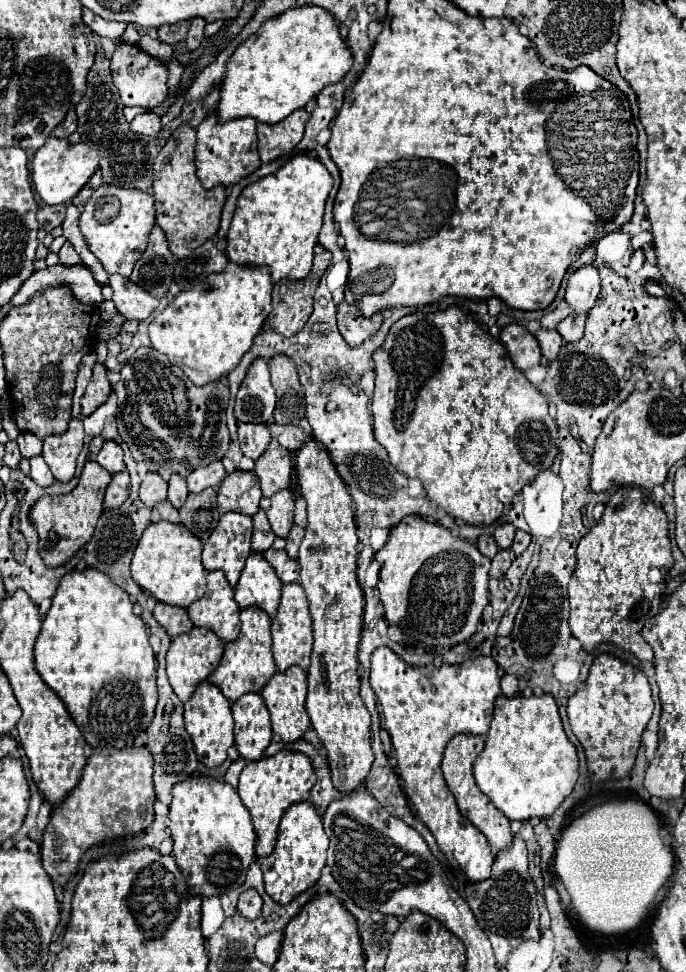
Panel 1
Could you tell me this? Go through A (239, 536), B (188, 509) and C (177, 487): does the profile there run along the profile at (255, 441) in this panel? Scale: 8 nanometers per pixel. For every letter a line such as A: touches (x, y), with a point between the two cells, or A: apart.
A: apart
B: apart
C: apart

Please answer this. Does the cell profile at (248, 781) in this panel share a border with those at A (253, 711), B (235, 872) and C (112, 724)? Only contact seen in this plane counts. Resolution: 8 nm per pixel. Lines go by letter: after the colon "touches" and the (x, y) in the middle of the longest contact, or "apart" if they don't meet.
A: touches (255, 759)
B: touches (251, 820)
C: apart

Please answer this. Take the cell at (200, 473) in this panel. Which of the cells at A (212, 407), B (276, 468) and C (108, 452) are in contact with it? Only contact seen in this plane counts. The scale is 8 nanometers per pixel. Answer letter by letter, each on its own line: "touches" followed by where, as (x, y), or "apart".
A: touches (202, 465)
B: apart
C: apart

